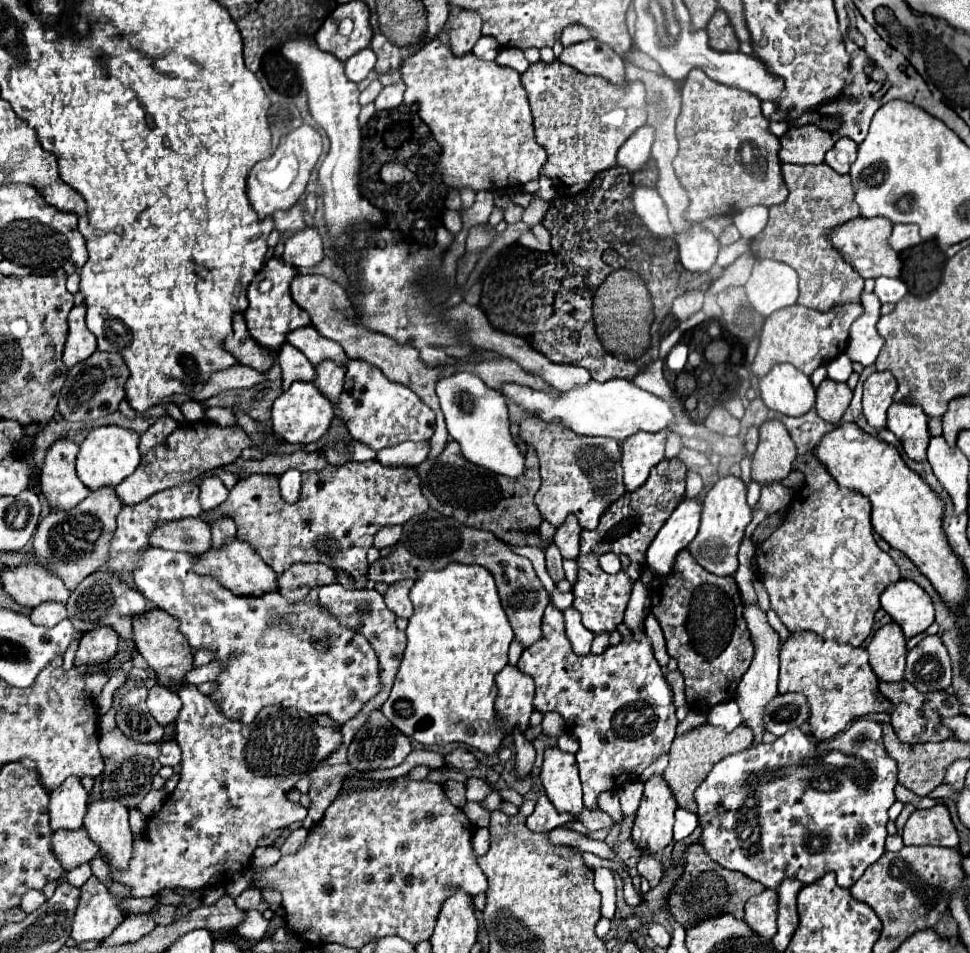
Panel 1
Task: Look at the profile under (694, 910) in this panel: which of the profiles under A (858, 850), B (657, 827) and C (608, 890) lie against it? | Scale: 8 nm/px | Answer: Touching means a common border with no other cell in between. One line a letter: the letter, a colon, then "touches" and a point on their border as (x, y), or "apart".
A: touches (729, 868)
B: apart
C: apart

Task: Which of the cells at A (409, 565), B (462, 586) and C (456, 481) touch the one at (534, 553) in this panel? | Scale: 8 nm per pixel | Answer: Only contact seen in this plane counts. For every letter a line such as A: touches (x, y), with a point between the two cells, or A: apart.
A: touches (533, 567)
B: apart
C: touches (527, 545)

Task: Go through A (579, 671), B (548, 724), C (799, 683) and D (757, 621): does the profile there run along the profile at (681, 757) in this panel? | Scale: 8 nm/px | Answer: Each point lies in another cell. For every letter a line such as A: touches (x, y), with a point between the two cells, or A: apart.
A: touches (671, 744)
B: apart
C: apart
D: touches (752, 731)

